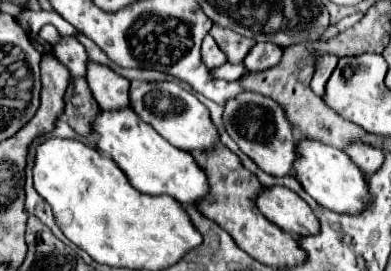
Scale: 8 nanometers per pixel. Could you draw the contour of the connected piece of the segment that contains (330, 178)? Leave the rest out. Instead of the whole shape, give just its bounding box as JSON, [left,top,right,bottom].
[293,137,371,213]

